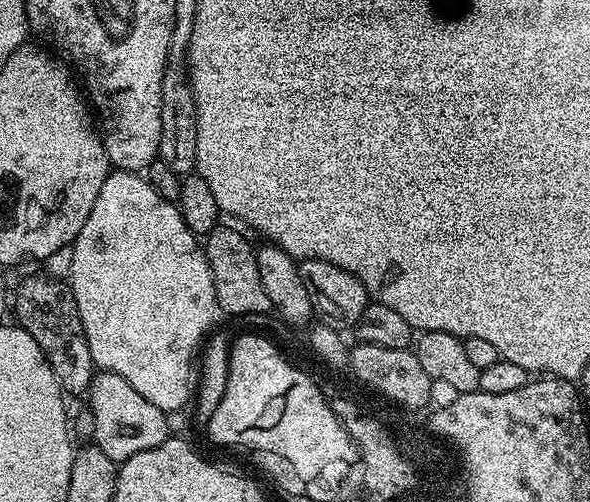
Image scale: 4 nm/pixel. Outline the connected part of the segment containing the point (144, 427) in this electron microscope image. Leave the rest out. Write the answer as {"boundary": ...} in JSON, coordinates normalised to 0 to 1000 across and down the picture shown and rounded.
{"boundary":[[[186,737],[159,743],[149,793],[151,817],[158,823],[158,865],[164,871],[161,886],[192,920],[214,920],[229,900],[249,900],[249,892],[263,892],[288,871],[281,819],[263,813],[249,789],[236,789],[208,749],[190,745]]]}

